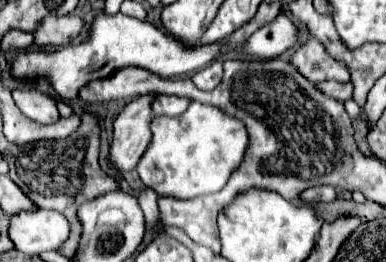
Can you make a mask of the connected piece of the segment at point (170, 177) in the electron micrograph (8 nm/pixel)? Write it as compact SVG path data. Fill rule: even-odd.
M191 102L189 108L175 118L155 116L151 122L151 132L151 144L137 166L139 178L147 188L155 190L157 196L171 196L177 200L191 200L221 190L227 184L233 168L237 168L237 164L241 162L243 152L247 148L247 132L241 120L233 120L231 116L225 116L219 108L199 102Z

